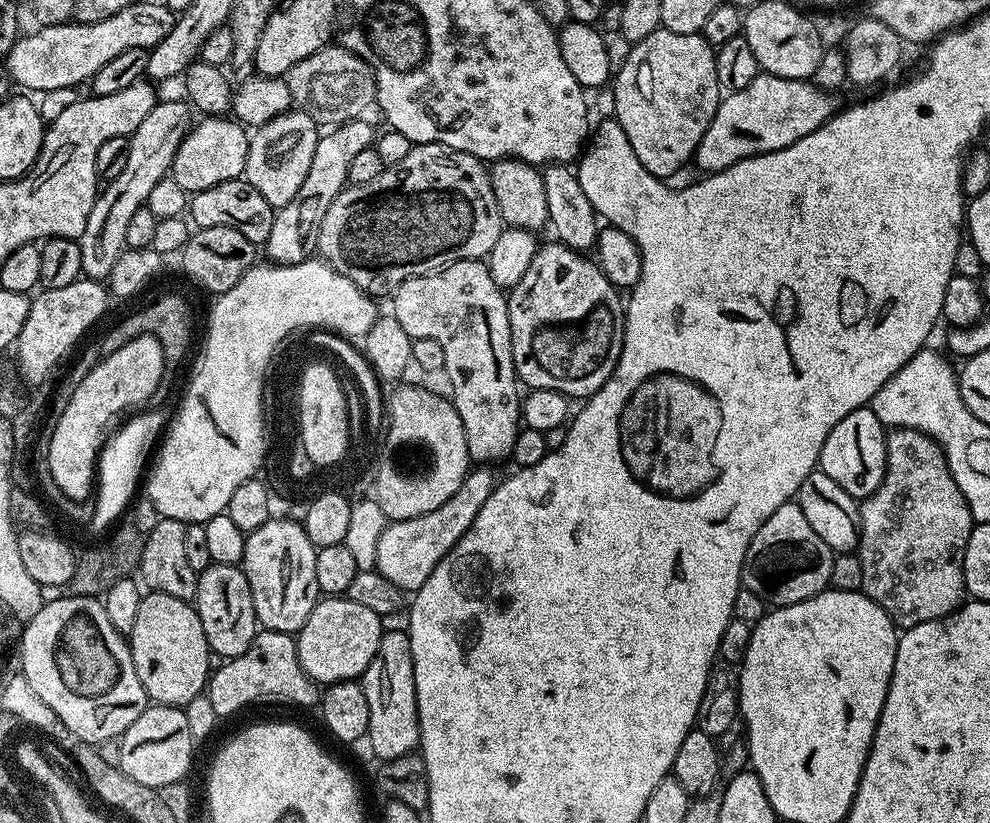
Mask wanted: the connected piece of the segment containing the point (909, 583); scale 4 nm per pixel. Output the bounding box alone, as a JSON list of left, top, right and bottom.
[860,427,974,629]

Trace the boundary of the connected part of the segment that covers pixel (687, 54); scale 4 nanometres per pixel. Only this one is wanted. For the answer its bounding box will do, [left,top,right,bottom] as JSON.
[612,27,722,178]

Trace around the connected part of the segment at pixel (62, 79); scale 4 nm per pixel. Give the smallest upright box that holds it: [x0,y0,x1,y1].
[2,22,94,93]

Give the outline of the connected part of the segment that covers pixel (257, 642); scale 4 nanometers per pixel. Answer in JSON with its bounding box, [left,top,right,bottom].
[206,630,322,718]

